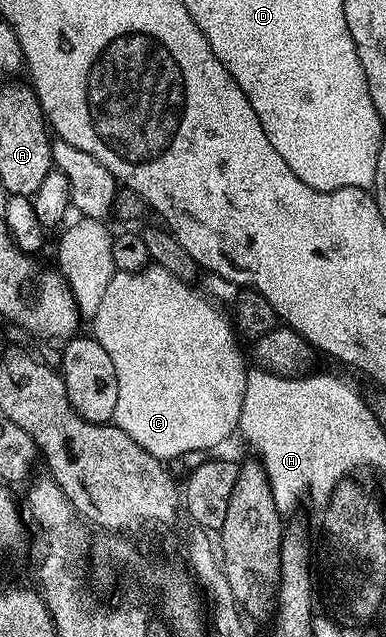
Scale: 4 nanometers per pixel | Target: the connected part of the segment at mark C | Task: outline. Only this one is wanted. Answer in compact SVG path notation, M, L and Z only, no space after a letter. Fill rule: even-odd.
M149 265L143 271L119 271L115 272L111 278L110 285L107 286L106 293L103 294L102 301L99 302L98 311L90 319L92 324L91 334L100 342L104 355L108 363L112 366L112 375L116 378L116 392L114 398L114 413L112 419L122 433L127 433L133 441L138 441L146 453L150 453L156 459L169 461L176 459L179 455L188 455L191 451L208 451L211 447L216 447L219 443L227 441L231 435L237 434L240 425L240 414L242 413L242 397L246 393L246 377L249 368L244 367L244 355L240 352L240 347L236 344L238 340L237 332L233 324L203 295L200 291L192 288L193 284L186 279L180 279L176 274L170 273L162 267Z

